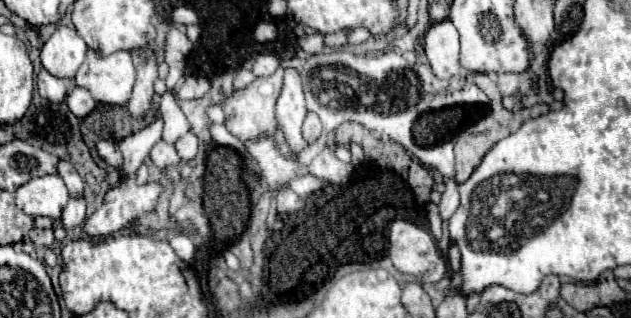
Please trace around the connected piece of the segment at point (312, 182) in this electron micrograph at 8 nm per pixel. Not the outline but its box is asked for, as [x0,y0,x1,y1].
[289,175,329,197]

